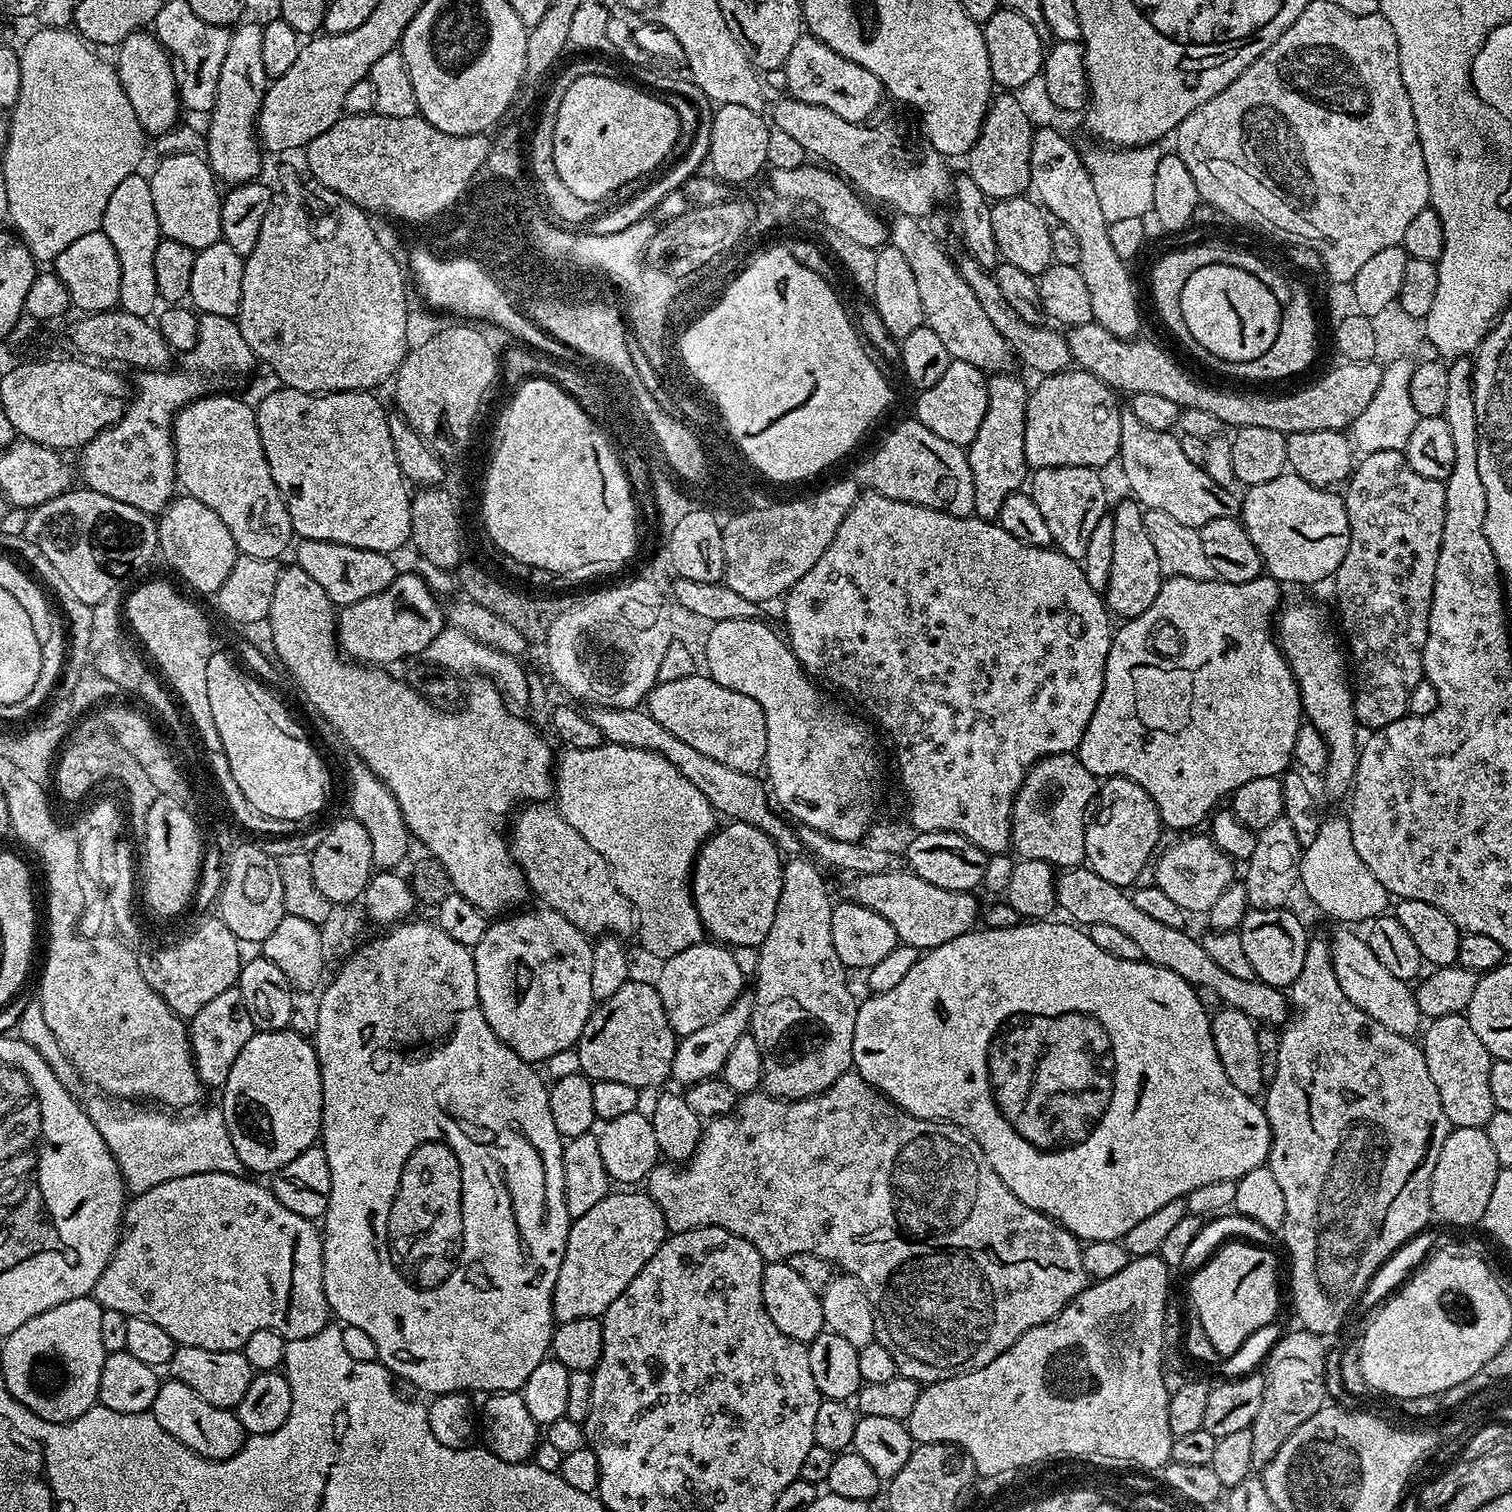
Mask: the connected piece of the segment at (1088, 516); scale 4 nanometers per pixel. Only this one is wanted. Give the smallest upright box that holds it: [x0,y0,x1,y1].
[1030,466,1109,561]

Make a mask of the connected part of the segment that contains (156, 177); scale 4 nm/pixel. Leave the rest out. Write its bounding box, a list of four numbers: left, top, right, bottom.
[148,152,222,250]

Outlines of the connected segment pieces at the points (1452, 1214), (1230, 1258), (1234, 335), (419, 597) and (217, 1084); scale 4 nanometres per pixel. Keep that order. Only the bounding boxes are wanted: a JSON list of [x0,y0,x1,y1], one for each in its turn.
[[1430,1128,1500,1228],[1188,1242,1280,1358],[1181,264,1282,362],[336,571,446,666],[188,986,255,1089]]

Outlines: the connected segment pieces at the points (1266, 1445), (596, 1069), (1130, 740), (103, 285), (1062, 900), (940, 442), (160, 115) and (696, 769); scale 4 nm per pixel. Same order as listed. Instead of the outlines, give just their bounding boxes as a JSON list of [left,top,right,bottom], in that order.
[[1252,1330,1329,1470],[575,978,678,1090],[1078,574,1302,829],[54,230,122,313],[1056,866,1290,1026],[871,418,974,516],[114,30,179,136],[588,707,802,854]]

